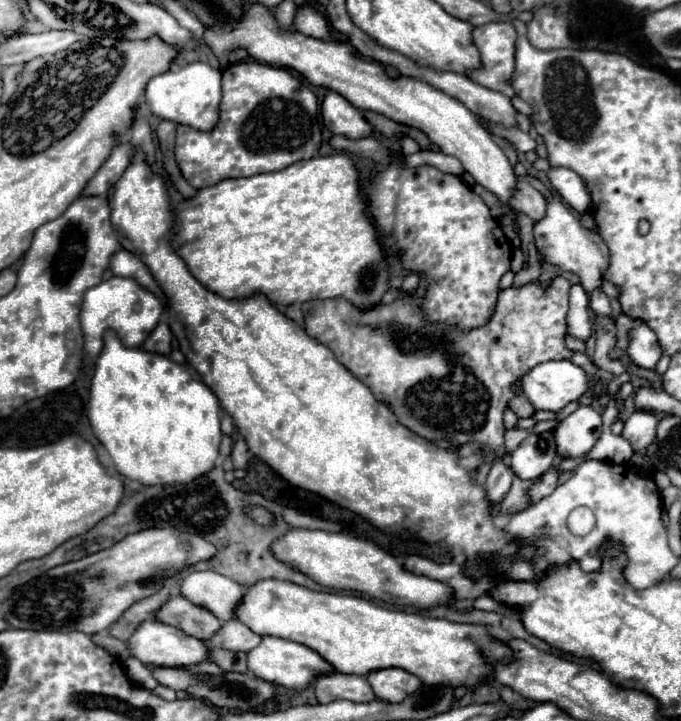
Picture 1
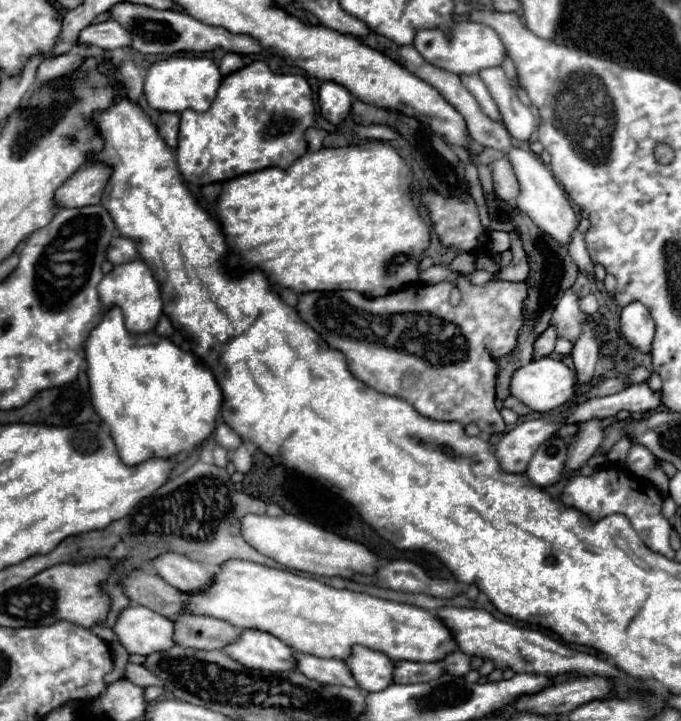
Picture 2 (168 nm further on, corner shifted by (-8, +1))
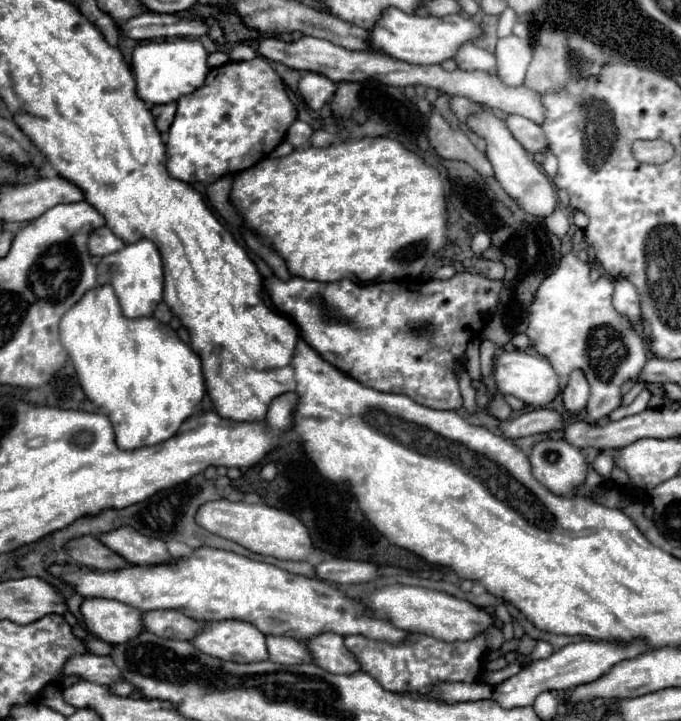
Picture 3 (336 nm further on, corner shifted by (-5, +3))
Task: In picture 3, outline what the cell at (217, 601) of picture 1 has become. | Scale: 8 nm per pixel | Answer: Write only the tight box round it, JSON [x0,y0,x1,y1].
[97,527,173,565]

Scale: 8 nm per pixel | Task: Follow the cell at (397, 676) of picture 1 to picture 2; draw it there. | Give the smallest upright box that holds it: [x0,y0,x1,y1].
[346,645,394,691]

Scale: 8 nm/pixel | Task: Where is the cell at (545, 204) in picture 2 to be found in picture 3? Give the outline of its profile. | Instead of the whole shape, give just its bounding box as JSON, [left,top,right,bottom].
[467,107,557,217]

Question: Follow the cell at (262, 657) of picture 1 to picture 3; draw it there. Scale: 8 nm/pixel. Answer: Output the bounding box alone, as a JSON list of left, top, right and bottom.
[191,619,265,661]

